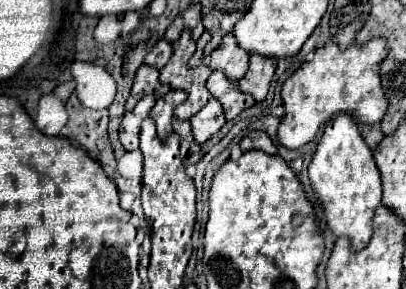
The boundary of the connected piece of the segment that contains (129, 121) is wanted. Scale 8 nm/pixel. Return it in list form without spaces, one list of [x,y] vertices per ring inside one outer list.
[[[145,95],[133,111],[125,113],[119,125],[119,141],[123,143],[125,151],[135,151],[139,149],[139,127],[143,123],[143,119],[147,119],[149,111],[153,109],[155,97],[153,95]]]

